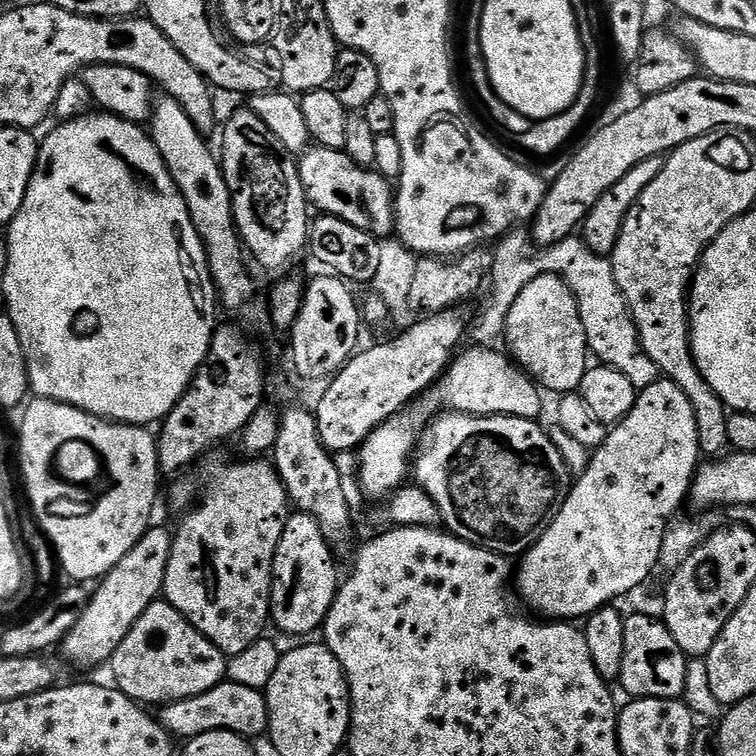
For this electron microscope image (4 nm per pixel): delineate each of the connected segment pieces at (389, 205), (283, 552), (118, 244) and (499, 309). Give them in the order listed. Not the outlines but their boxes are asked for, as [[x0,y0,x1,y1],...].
[[298,146,396,238],[270,510,338,638],[2,110,218,426],[470,231,659,390]]

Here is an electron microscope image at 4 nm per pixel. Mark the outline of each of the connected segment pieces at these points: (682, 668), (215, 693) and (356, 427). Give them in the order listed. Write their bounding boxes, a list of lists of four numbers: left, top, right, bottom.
[[618,612,689,700],[158,682,268,738],[314,310,466,454]]

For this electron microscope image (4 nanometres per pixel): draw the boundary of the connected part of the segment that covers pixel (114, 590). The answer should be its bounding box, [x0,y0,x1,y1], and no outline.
[62,527,173,668]

